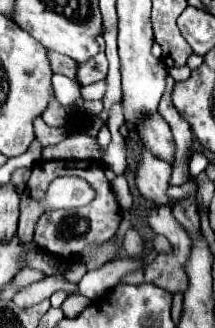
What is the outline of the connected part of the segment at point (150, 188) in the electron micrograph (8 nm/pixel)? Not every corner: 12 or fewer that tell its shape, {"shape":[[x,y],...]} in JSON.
{"shape":[[144,149],[136,187],[156,205],[166,195],[170,163]]}

